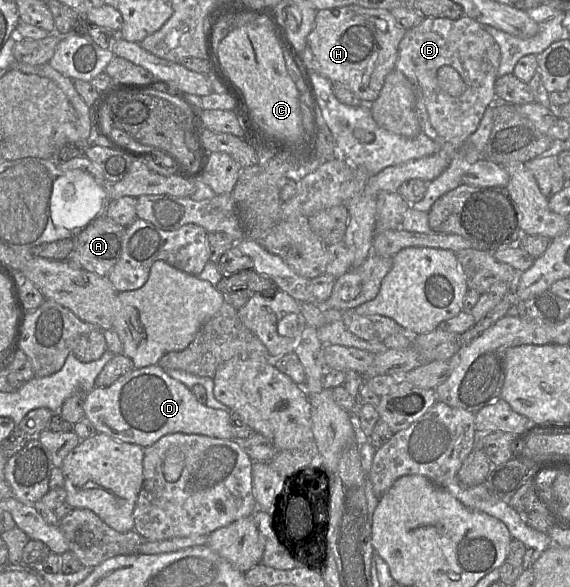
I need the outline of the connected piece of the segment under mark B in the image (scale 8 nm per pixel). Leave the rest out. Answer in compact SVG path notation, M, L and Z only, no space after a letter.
M461 16L458 19L425 17L421 23L407 30L398 46L398 56L395 69L402 72L412 83L416 93L415 113L420 124L421 132L440 145L440 149L454 155L479 126L486 108L496 101L495 82L498 78L497 71L500 63L500 49L493 37L477 21Z

